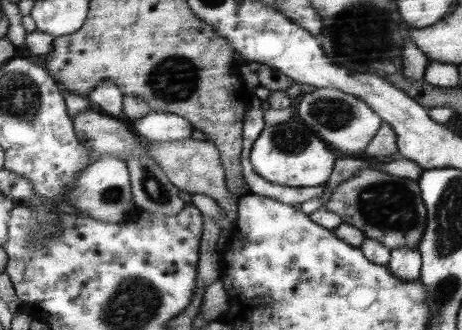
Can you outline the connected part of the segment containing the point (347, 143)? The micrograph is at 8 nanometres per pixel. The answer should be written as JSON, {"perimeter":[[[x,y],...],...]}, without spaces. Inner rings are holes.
{"perimeter":[[[321,87],[313,92],[299,94],[295,105],[295,117],[303,119],[321,140],[329,144],[334,151],[345,153],[345,157],[351,157],[351,153],[361,153],[363,149],[367,149],[383,122],[365,101],[331,87]]]}

